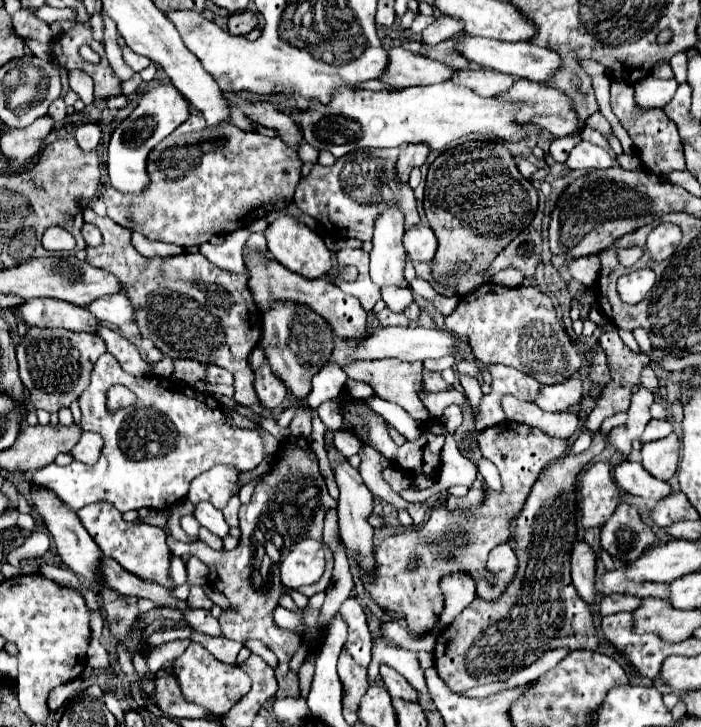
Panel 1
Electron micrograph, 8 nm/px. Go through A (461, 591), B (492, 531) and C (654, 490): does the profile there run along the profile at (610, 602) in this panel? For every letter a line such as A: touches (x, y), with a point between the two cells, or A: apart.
A: apart
B: apart
C: apart

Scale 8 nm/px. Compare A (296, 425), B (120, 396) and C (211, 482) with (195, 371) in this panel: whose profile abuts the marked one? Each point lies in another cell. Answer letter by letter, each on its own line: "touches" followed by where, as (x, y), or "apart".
A: apart
B: apart
C: apart

